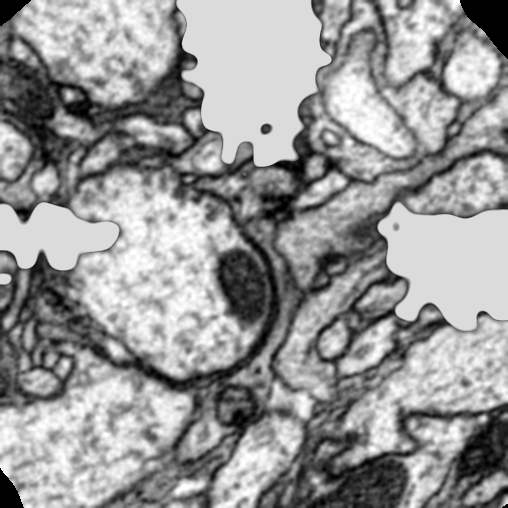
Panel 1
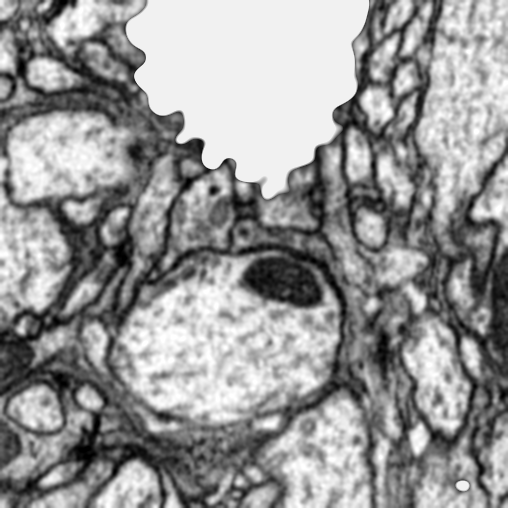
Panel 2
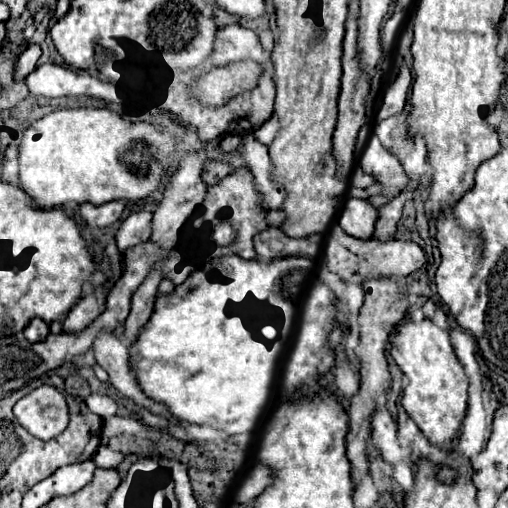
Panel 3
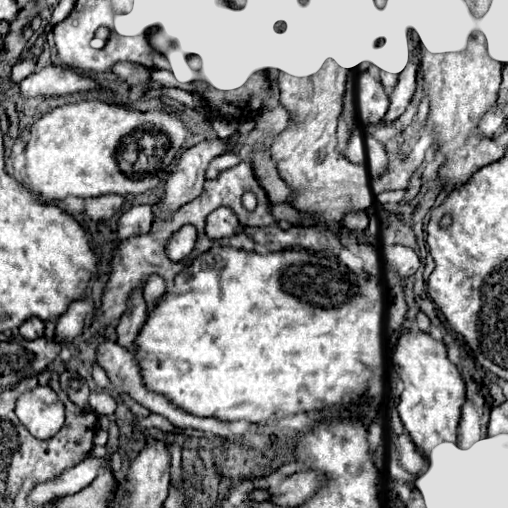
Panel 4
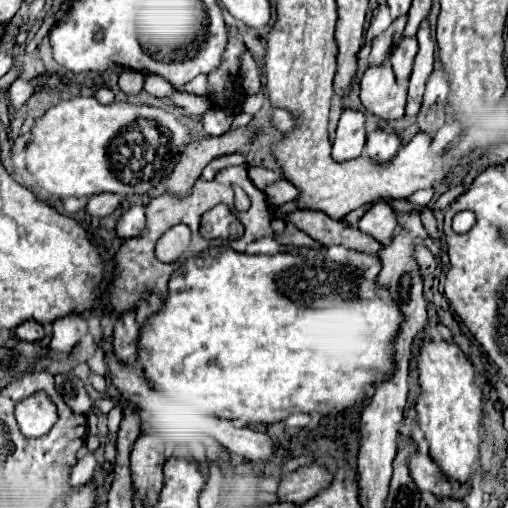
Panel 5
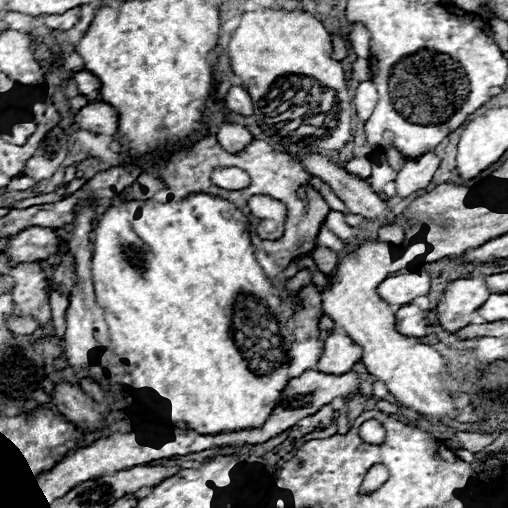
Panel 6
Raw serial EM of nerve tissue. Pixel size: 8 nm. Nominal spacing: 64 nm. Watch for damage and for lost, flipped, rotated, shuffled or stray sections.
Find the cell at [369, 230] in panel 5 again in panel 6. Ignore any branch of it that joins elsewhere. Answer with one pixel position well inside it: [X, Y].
[340, 353]

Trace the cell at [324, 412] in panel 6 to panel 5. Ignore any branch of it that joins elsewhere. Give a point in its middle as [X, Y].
[424, 257]

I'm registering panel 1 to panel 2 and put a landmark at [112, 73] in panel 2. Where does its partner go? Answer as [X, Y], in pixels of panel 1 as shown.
[333, 38]

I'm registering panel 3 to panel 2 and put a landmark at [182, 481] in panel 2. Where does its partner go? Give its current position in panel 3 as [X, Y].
[200, 489]

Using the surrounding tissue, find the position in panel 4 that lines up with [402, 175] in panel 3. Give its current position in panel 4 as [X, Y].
[400, 180]

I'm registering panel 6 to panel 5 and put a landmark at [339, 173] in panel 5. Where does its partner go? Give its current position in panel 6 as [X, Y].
[363, 297]

